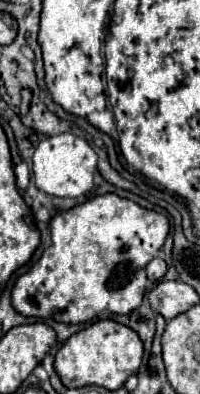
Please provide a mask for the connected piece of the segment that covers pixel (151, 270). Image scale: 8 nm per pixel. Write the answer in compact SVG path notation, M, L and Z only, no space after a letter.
M155 257L145 269L147 269L147 279L149 279L151 283L157 283L157 281L163 279L163 275L165 275L165 271L167 271L167 265L165 265L165 261L163 261L161 257Z

